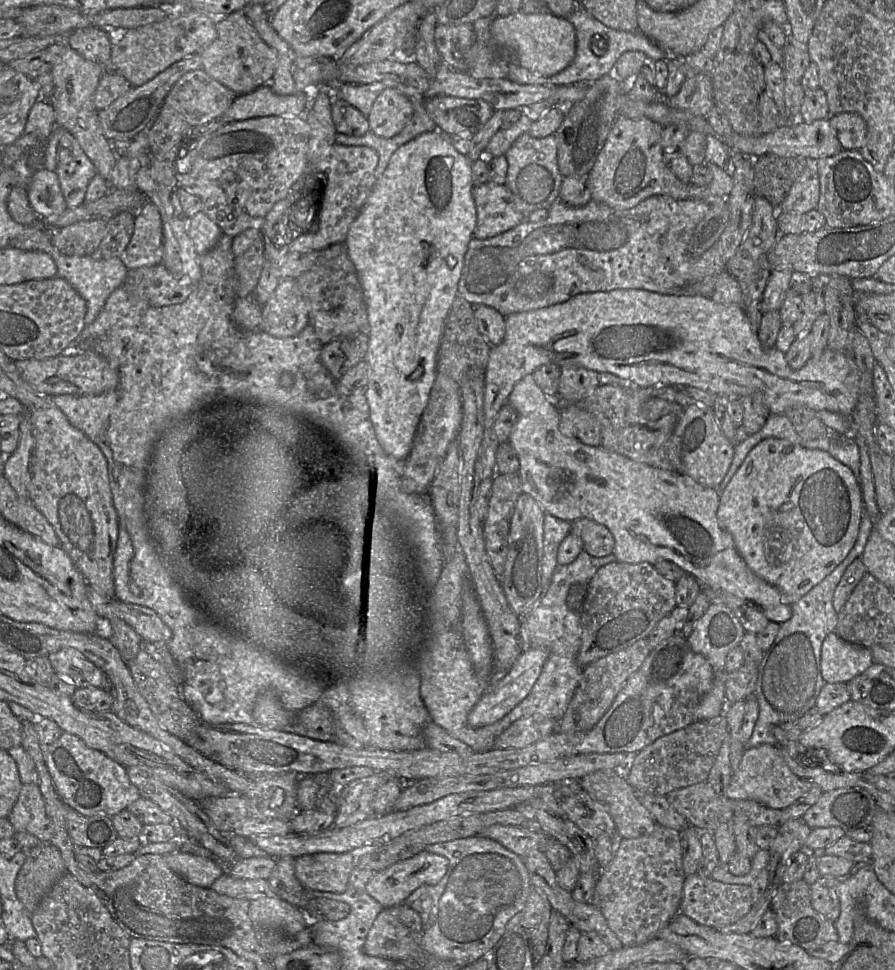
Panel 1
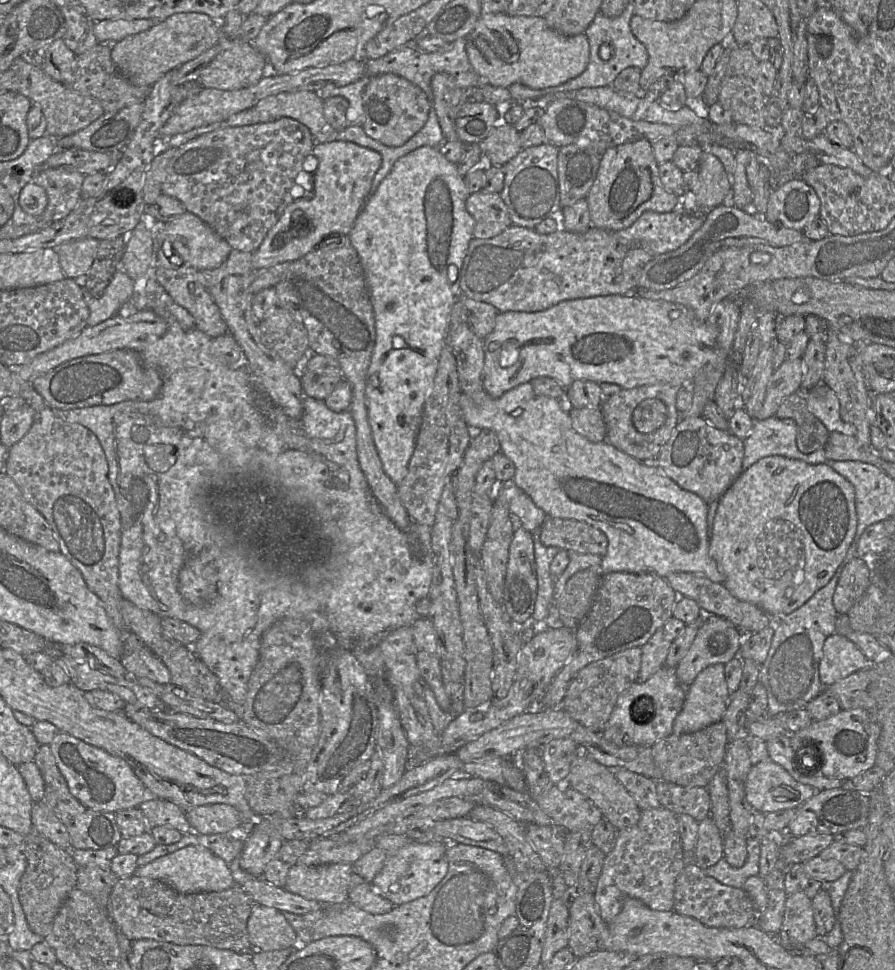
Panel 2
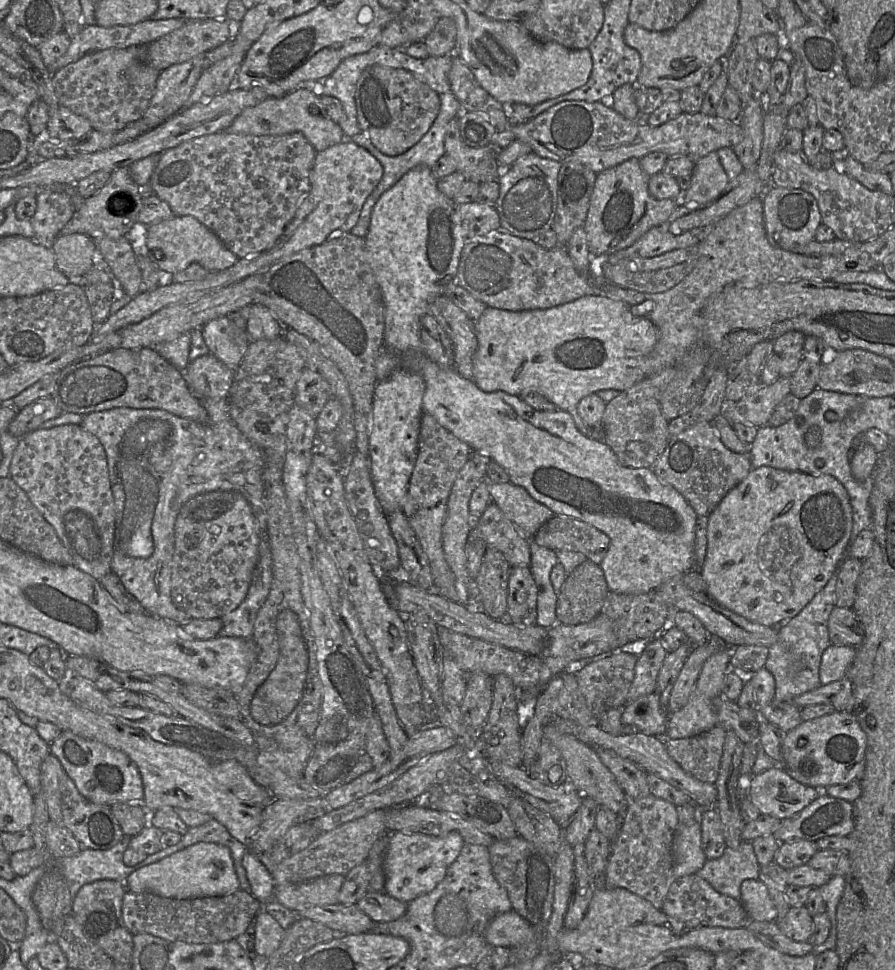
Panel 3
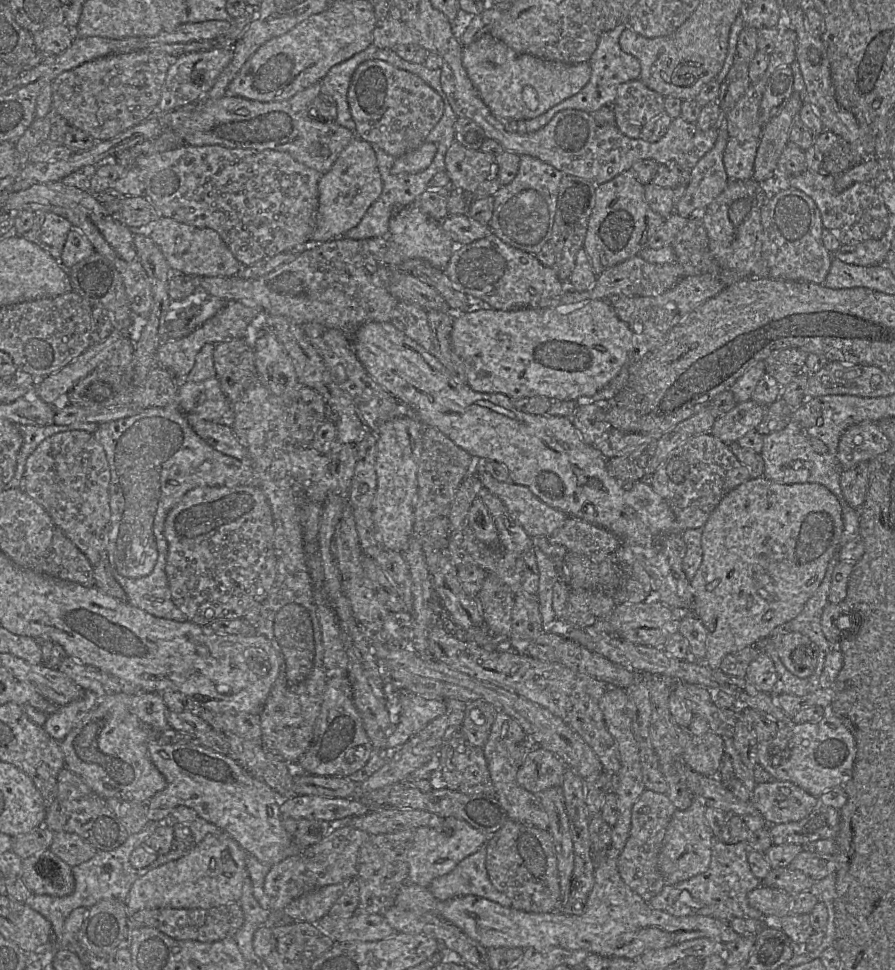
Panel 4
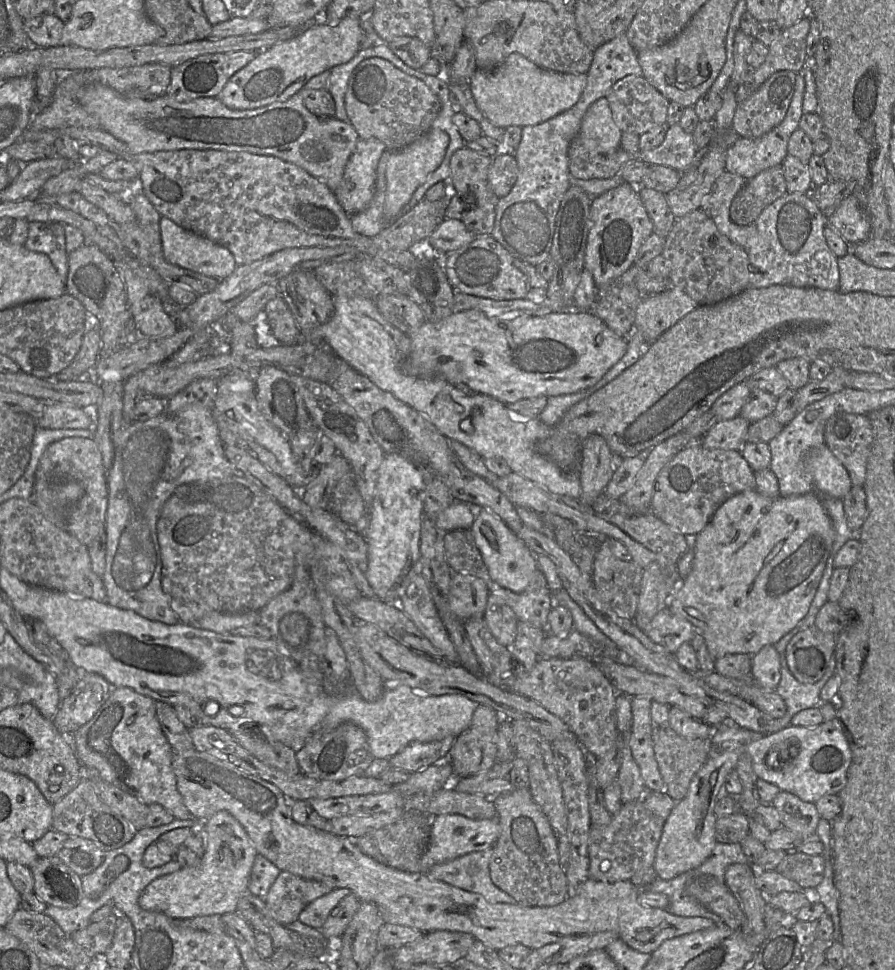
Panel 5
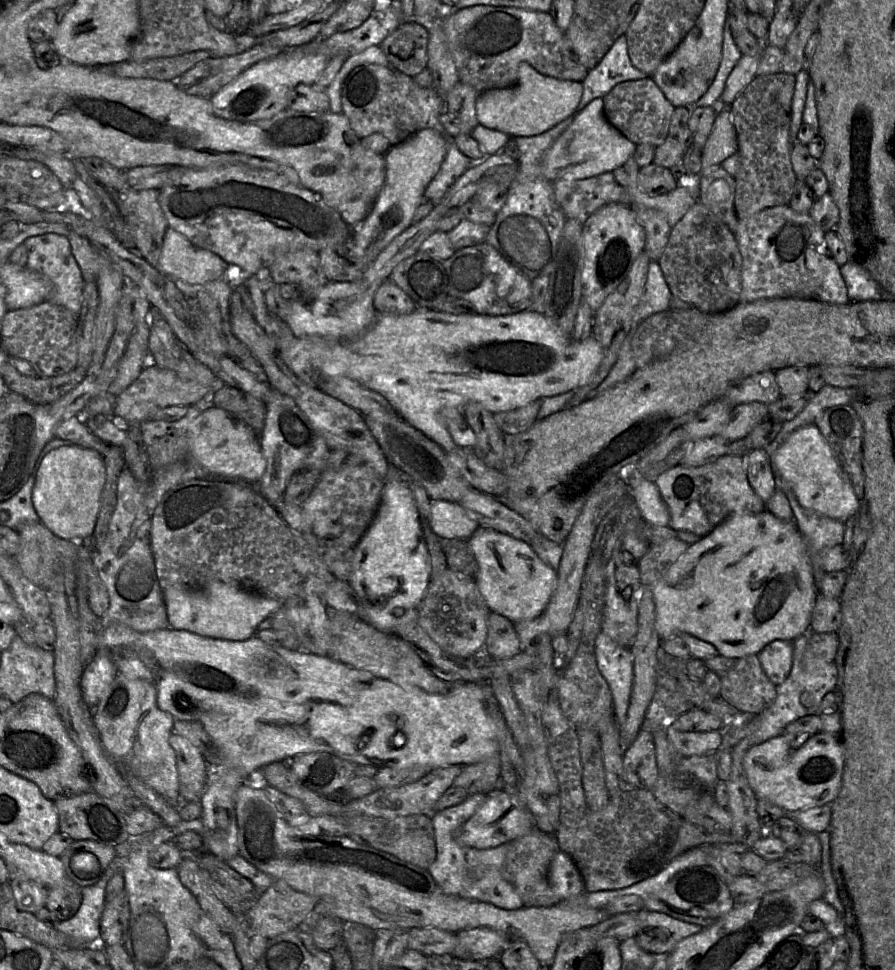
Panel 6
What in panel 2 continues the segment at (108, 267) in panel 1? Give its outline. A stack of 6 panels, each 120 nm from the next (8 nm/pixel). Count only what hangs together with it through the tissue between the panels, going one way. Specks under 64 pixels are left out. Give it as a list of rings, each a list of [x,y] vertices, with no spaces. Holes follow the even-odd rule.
[[[121,267],[114,273],[104,293],[98,298],[91,296],[84,289],[84,277],[75,280],[83,288],[84,298],[89,309],[87,320],[89,326],[95,326],[117,315],[122,305],[130,299],[134,292],[135,281]]]

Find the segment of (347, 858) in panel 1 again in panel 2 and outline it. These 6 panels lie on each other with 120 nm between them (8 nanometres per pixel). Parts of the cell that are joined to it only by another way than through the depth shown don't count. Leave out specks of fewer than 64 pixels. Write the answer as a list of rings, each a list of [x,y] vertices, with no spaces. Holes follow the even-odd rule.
[[[295,863],[288,872],[284,889],[324,905],[341,904],[349,897],[351,865],[305,866]]]

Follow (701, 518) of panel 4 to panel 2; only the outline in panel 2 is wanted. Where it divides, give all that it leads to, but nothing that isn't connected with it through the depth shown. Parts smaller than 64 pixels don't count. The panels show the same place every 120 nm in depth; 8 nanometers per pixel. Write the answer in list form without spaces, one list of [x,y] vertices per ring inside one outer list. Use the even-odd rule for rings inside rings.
[[[680,414],[679,422],[677,423],[675,429],[673,430],[669,440],[665,443],[658,456],[655,458],[654,463],[667,477],[673,480],[681,488],[697,494],[706,503],[710,504],[714,500],[719,500],[721,496],[725,493],[725,491],[733,484],[733,482],[741,475],[741,473],[743,473],[742,470],[743,457],[744,457],[744,444],[742,439],[739,439],[738,437],[734,436],[729,431],[717,429],[708,421],[706,421],[702,416],[681,418]]]

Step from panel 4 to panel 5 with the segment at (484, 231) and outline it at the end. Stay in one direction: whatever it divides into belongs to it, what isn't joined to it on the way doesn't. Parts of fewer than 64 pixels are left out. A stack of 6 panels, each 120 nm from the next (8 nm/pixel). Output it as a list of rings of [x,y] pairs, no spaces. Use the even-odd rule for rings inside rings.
[[[443,219],[428,237],[428,241],[443,256],[471,243],[475,238],[462,220]]]

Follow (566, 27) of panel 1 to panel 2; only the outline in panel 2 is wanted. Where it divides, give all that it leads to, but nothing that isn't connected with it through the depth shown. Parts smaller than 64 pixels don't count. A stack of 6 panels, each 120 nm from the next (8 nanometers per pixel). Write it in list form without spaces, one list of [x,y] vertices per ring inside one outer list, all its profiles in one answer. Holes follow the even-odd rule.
[[[483,14],[466,36],[470,64],[483,82],[508,88],[520,83],[531,89],[557,86],[579,76],[589,62],[590,47],[585,34],[563,36],[552,30],[544,17]]]

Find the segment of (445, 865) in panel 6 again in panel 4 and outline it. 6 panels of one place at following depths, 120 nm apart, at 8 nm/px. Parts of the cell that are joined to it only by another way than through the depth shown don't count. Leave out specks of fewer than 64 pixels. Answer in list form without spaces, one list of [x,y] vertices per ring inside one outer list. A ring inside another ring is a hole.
[[[487,847],[464,858],[451,872],[435,878],[428,886],[438,900],[475,895],[511,907],[510,898],[495,888],[487,873]]]

